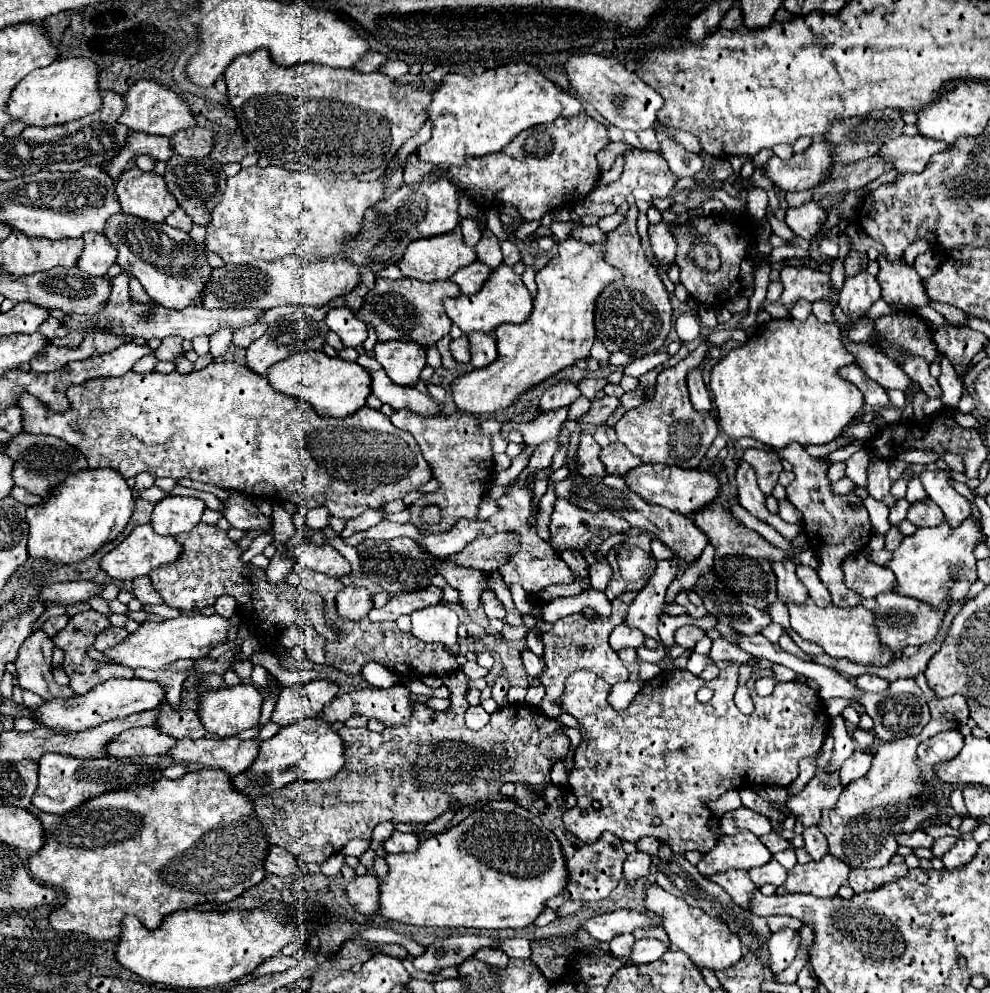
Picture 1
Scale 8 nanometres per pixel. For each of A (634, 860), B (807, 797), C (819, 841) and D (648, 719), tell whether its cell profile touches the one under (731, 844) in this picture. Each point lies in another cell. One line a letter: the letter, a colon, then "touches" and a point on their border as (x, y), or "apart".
A: apart
B: apart
C: apart
D: touches (713, 846)

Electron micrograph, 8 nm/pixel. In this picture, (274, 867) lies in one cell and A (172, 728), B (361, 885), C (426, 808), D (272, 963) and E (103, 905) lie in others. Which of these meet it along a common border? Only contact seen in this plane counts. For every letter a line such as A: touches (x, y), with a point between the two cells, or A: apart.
A: apart
B: apart
C: touches (286, 850)
D: apart
E: touches (265, 858)

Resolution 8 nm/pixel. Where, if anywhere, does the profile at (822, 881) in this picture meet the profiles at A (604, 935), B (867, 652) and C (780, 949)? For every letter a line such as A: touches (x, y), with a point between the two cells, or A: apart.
A: apart
B: apart
C: apart

